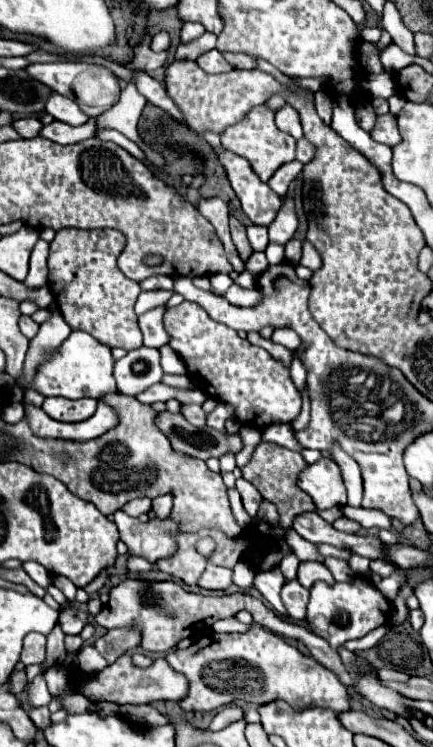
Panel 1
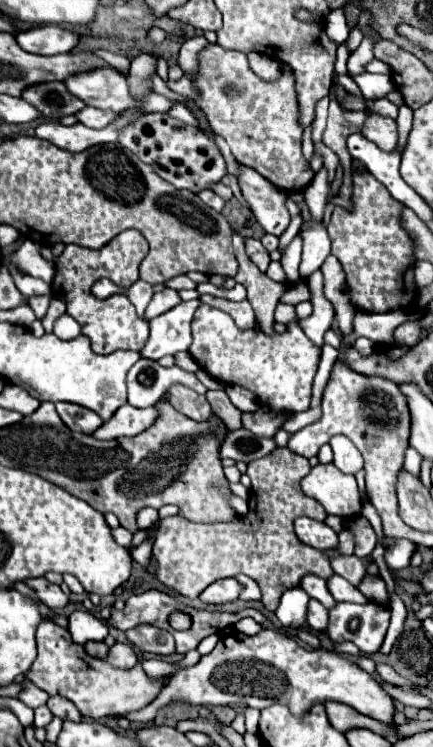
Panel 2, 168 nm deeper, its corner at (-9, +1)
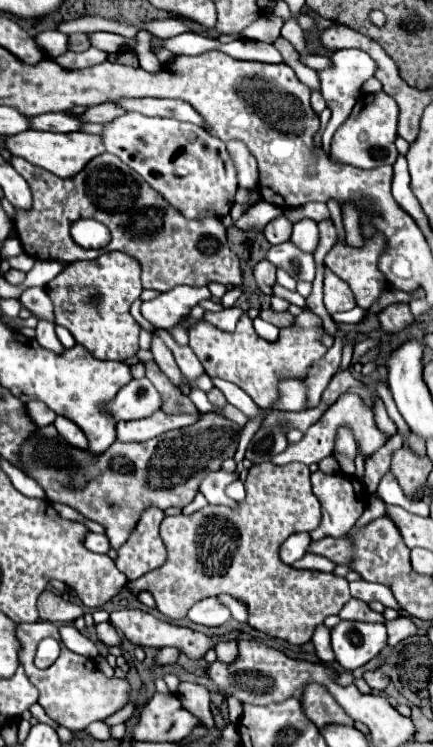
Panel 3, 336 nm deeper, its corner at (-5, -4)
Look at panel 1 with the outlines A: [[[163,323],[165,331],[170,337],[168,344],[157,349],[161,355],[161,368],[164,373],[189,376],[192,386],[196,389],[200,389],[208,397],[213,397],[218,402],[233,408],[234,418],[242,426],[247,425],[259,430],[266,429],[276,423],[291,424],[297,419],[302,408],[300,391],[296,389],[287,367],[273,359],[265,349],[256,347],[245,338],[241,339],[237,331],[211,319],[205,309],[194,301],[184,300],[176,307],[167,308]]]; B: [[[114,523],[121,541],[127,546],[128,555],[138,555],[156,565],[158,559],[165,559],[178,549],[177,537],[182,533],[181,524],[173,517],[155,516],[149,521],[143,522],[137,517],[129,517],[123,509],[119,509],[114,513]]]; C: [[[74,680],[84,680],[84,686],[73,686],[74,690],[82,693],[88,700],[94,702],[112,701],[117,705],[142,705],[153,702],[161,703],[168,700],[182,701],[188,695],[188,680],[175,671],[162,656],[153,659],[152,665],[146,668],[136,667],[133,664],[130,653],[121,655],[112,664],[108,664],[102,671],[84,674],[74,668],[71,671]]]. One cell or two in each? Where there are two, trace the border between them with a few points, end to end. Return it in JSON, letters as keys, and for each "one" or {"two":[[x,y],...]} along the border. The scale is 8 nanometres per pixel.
{"A":{"two":[[168,343],[184,364],[186,374]]},"B":"one","C":"one"}

